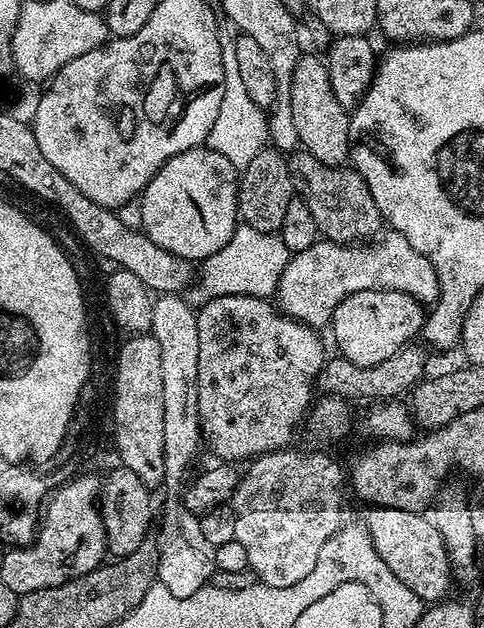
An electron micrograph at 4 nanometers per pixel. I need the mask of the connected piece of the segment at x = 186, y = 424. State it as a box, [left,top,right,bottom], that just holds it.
[150,294,217,598]

